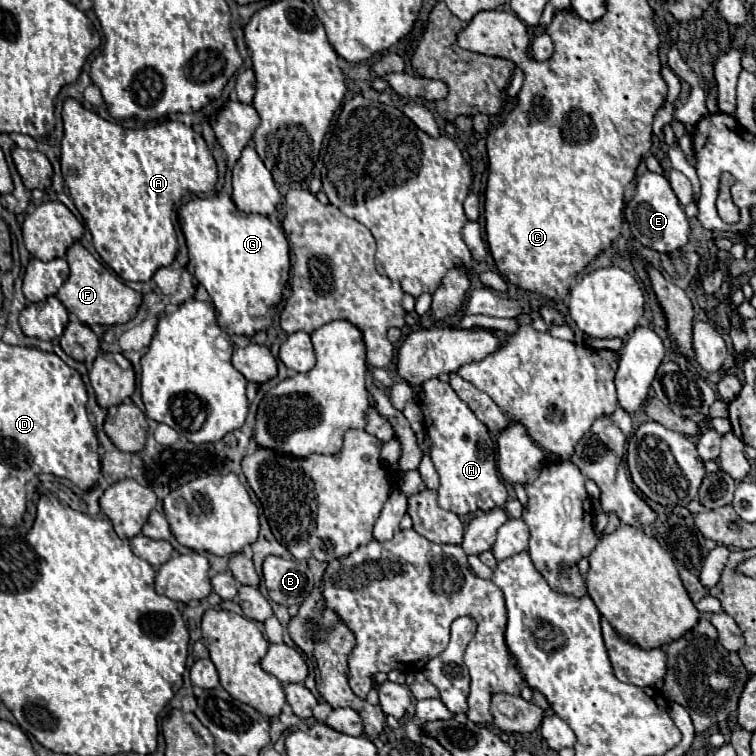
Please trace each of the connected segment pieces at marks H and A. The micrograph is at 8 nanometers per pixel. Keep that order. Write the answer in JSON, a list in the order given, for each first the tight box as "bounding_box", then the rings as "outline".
[{"bounding_box":[421,378,507,516],"outline":[[[439,378],[423,382],[421,410],[425,416],[425,430],[431,438],[431,460],[439,474],[439,506],[457,516],[469,516],[475,514],[475,510],[489,512],[493,508],[503,508],[507,502],[507,488],[497,472],[495,446],[487,426],[477,420],[451,384]]]},{"bounding_box":[63,98,217,282],"outline":[[[67,98],[63,124],[63,178],[93,236],[95,250],[123,280],[147,282],[157,268],[169,266],[179,252],[171,222],[175,204],[195,192],[213,192],[217,182],[215,158],[201,135],[183,122],[167,120],[131,130],[111,124]]]}]

